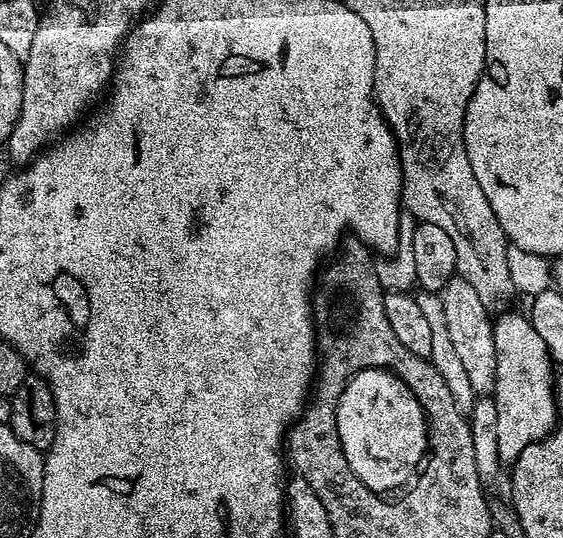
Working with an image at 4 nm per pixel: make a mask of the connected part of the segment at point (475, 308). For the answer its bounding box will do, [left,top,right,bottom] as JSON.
[440,278,496,394]

